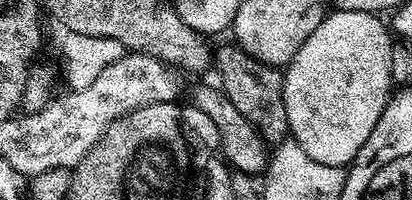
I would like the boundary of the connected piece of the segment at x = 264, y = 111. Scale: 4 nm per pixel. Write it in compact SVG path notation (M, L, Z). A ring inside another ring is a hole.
M239 45L232 47L215 48L214 63L216 59L216 71L221 75L219 90L224 92L224 96L258 129L260 136L269 145L283 143L289 138L288 118L286 117L286 101L284 100L284 76L277 68L265 67L250 53L246 53ZM264 73L264 75L260 75Z

